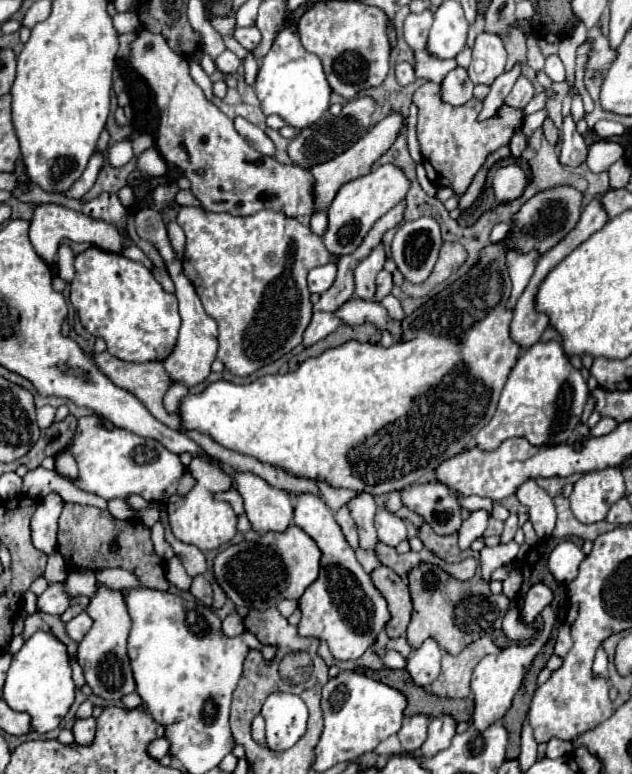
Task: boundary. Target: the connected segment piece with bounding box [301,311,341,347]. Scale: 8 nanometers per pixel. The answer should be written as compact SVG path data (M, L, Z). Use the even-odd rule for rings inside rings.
M323 311L313 313L313 319L311 319L309 327L307 327L305 333L303 333L301 345L303 345L303 347L311 347L311 345L317 343L319 339L323 339L323 337L327 337L331 331L335 331L339 325L341 325L341 321L335 317L335 313L323 313Z

